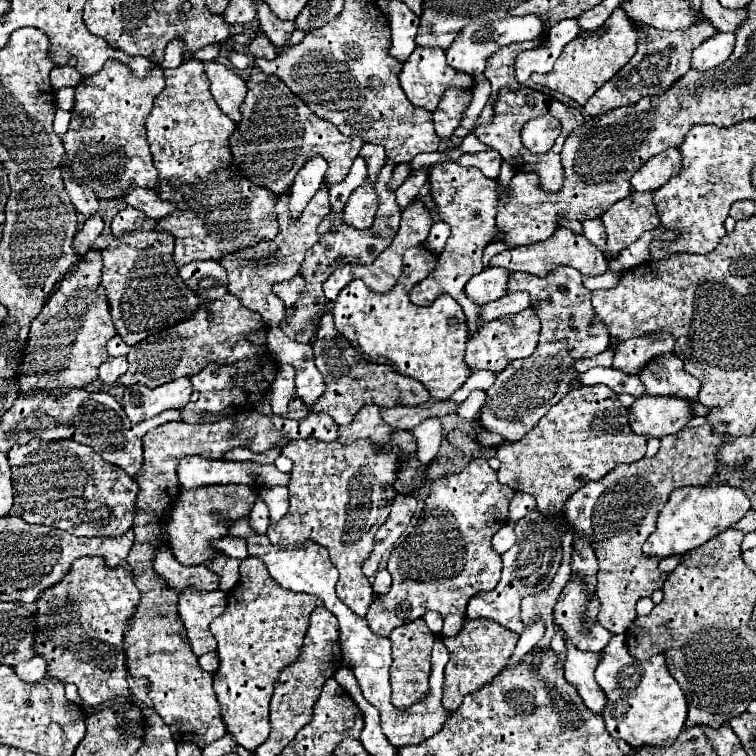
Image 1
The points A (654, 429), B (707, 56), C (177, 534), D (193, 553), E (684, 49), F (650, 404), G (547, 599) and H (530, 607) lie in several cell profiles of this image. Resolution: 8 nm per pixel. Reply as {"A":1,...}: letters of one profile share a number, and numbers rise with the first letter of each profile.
{"A":1,"B":2,"C":3,"D":3,"E":4,"F":1,"G":5,"H":5}

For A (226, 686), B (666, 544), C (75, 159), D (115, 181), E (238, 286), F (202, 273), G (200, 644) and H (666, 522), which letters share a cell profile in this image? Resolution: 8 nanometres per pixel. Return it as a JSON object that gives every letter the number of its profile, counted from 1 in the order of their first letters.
{"A":1,"B":2,"C":3,"D":3,"E":4,"F":5,"G":6,"H":2}

